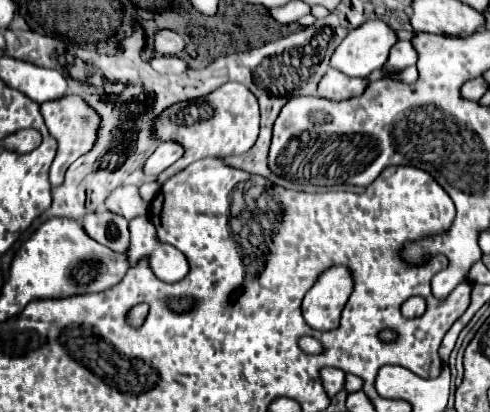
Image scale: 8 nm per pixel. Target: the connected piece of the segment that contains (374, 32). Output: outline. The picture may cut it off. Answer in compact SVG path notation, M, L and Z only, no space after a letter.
M369 20L343 38L333 52L329 66L345 76L365 78L385 64L389 48L395 42L397 36L385 22Z

